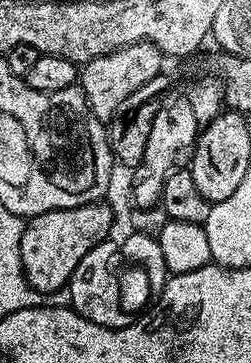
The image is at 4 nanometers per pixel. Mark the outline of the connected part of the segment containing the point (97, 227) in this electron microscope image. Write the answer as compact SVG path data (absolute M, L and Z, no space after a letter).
M108 202L50 210L46 214L33 216L25 223L20 243L24 277L30 287L41 294L59 293L74 270L78 270L78 262L82 262L82 258L86 258L94 246L112 235L112 208Z

